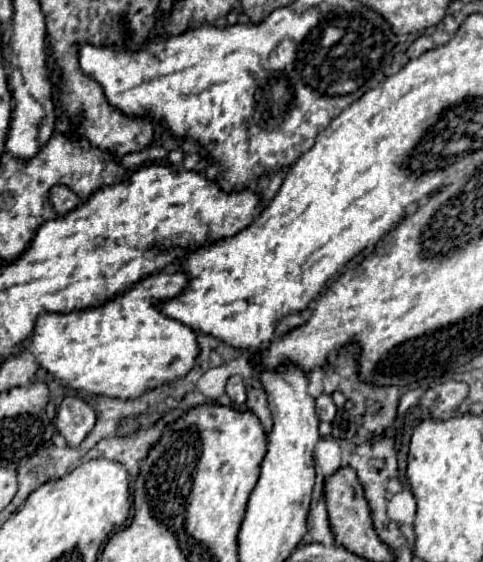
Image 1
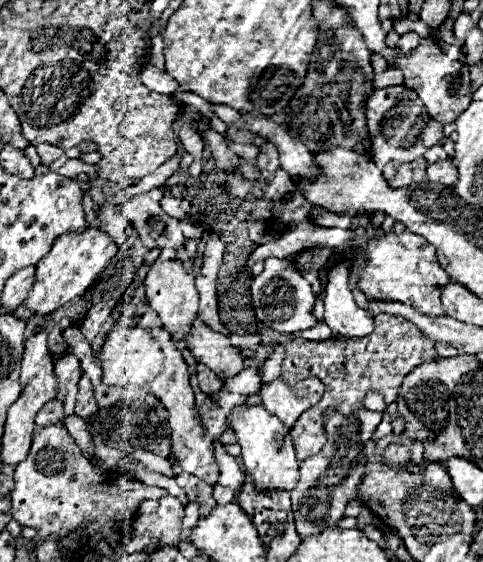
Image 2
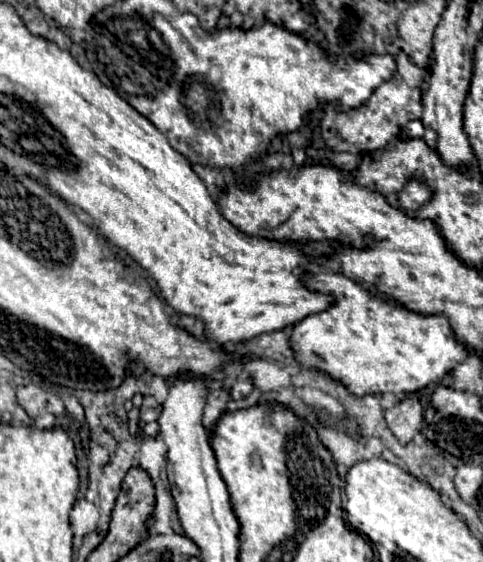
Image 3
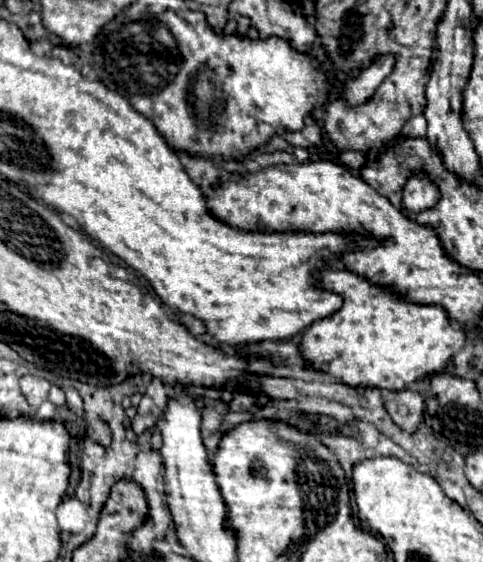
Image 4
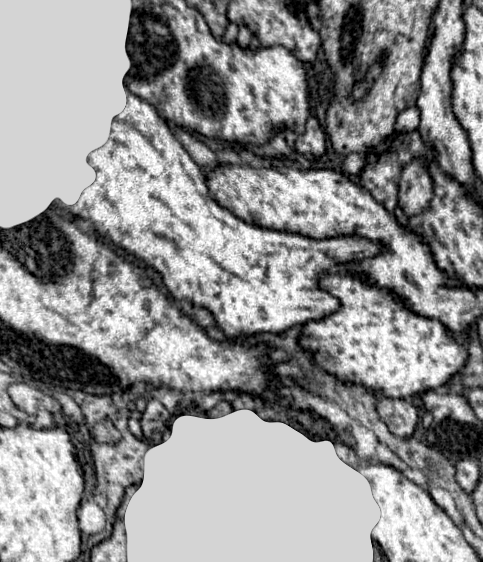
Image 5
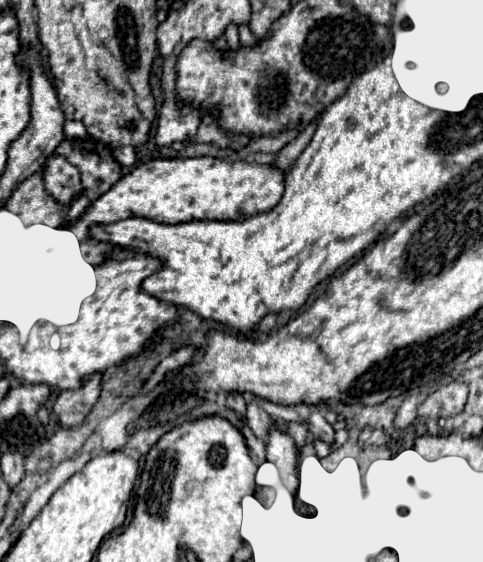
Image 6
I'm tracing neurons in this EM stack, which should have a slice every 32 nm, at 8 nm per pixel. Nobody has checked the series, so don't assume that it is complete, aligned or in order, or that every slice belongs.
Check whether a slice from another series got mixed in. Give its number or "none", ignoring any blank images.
2

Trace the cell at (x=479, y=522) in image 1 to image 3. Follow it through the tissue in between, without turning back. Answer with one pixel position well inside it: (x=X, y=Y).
(x=20, y=486)

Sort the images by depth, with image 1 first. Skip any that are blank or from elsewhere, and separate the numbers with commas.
1, 3, 4, 5, 6

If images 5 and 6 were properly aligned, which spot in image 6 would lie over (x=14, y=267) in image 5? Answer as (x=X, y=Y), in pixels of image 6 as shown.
(x=467, y=256)

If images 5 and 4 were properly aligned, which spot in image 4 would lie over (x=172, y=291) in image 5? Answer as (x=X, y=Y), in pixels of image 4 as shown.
(x=165, y=298)

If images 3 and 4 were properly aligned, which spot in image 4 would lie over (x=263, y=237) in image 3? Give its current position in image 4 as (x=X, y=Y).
(x=262, y=234)

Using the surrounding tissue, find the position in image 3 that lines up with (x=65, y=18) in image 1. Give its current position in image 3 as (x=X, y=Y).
(x=412, y=28)

